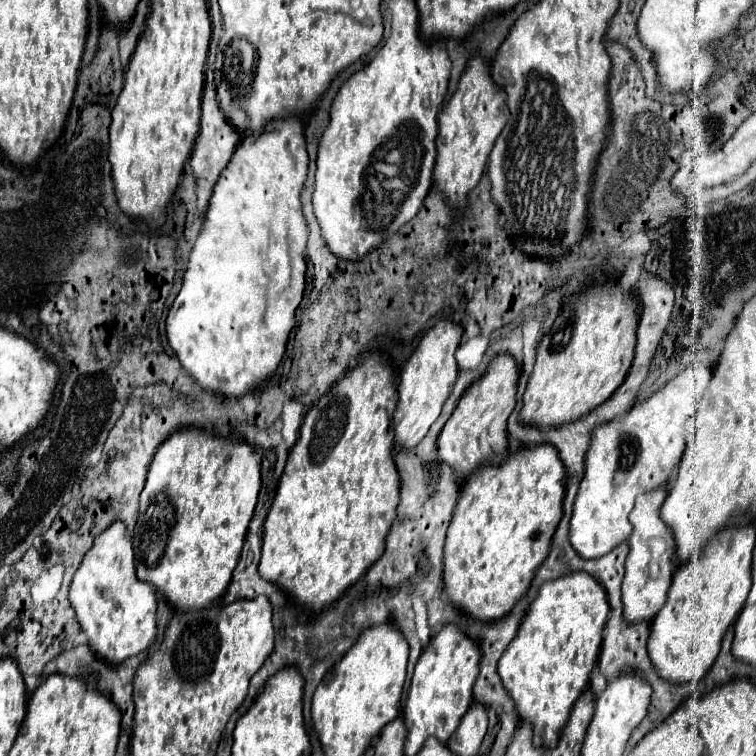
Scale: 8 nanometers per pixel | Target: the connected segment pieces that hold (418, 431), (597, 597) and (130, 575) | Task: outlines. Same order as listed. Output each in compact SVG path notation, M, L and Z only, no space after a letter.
M449 319L435 323L435 327L431 327L423 335L417 349L405 363L405 367L401 371L401 379L399 379L399 389L397 389L399 401L397 401L397 409L393 415L393 429L395 429L397 445L407 447L407 449L415 447L415 443L419 443L423 439L423 435L429 431L435 417L439 417L441 407L447 401L447 397L451 395L451 387L455 385L457 373L459 373L459 367L455 361L455 351L461 343L463 333L465 333L463 327Z
M585 571L563 575L559 579L543 583L539 595L531 603L515 639L509 643L505 653L499 659L499 675L505 689L515 701L519 717L529 721L535 729L535 745L555 747L559 733L569 719L569 711L577 697L589 685L589 673L599 657L599 647L603 639L603 627L609 617L609 603L603 585Z
M121 521L111 523L111 527L95 537L93 547L75 571L69 601L87 635L89 647L109 663L123 663L153 643L157 595L151 585L139 583L135 575L133 543Z

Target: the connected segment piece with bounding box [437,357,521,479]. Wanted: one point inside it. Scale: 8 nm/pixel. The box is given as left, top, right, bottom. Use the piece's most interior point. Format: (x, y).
(476, 433)

